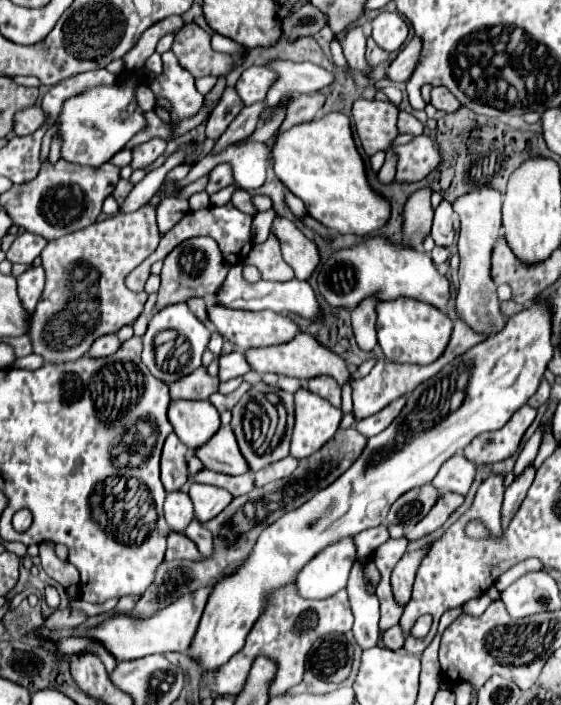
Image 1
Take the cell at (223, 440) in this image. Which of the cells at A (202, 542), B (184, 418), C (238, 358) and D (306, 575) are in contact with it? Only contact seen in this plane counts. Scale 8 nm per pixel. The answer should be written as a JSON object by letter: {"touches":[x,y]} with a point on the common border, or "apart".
{"A":"apart","B":{"touches":[207,439]},"C":"apart","D":"apart"}

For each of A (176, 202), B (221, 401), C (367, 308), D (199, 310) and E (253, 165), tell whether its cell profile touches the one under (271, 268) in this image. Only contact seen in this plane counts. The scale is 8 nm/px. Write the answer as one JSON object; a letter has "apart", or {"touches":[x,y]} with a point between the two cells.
{"A":"apart","B":"apart","C":"apart","D":"apart","E":"apart"}

